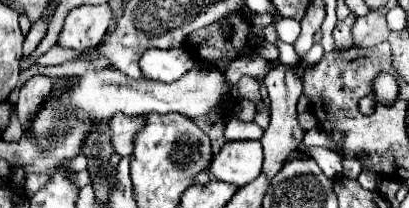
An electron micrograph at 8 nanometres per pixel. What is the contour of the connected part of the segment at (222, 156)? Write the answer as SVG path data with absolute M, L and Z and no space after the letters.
M227 141L205 169L207 175L245 187L259 177L263 149L259 141Z

